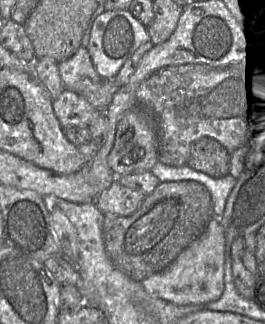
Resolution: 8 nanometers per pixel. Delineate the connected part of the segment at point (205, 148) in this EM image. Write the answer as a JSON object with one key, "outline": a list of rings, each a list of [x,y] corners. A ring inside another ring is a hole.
{"outline":[[[204,137],[191,146],[188,166],[213,178],[230,174],[231,153],[216,139]]]}

